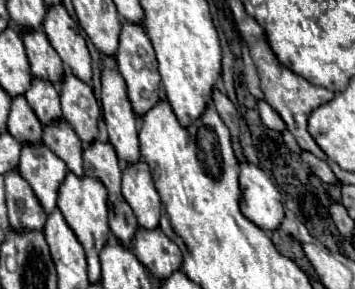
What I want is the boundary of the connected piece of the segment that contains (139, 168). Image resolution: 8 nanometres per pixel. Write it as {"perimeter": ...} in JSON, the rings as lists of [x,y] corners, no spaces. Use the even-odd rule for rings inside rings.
{"perimeter":[[[144,161],[126,165],[122,171],[122,195],[132,207],[140,227],[158,227],[160,221],[160,197],[152,183],[152,175]]]}

